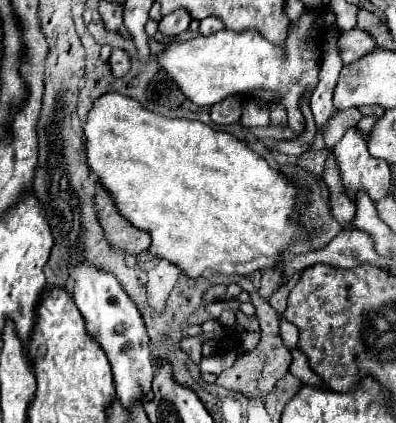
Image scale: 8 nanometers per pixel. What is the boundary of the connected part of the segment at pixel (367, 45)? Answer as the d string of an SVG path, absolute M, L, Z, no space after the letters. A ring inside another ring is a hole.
M360 28L342 32L338 38L338 52L340 52L340 58L344 64L356 62L358 58L370 54L372 50L376 50L376 40Z

